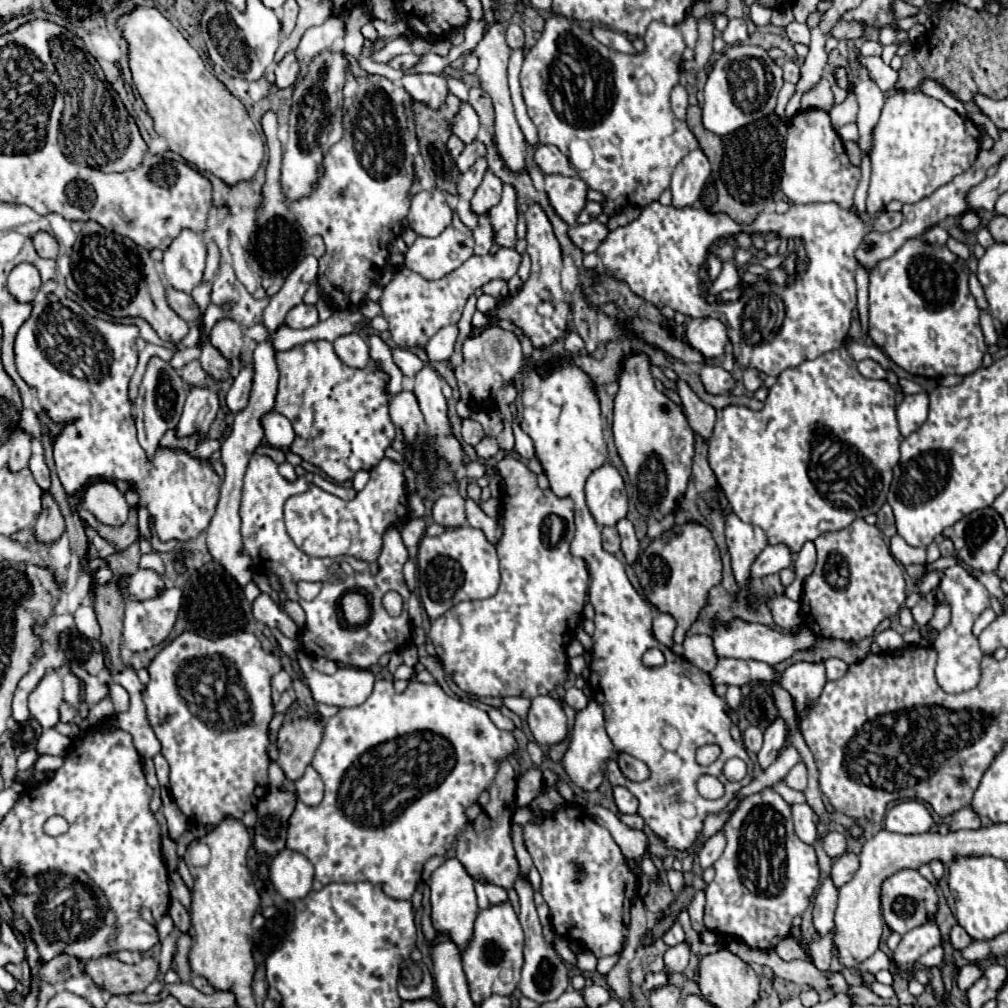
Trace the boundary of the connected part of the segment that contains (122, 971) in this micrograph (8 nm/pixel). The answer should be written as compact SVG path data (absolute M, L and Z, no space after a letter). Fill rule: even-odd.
M97 958L85 964L85 974L91 976L95 984L101 984L109 994L133 994L143 992L159 974L159 964L155 958L143 958L137 964L125 964L117 958Z

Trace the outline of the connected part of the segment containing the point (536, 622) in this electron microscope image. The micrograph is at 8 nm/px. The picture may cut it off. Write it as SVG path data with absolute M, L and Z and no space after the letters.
M507 454L497 462L499 476L503 480L501 488L501 514L499 524L503 536L497 542L497 556L501 566L501 584L495 596L477 602L459 602L447 610L441 618L431 624L429 640L437 650L437 658L443 664L445 674L467 694L475 696L523 696L535 698L541 694L551 694L559 684L567 682L567 644L575 638L581 624L583 604L589 586L589 572L583 558L575 558L569 550L575 520L573 520L573 500L559 498L549 488L541 490L537 476L529 466Z

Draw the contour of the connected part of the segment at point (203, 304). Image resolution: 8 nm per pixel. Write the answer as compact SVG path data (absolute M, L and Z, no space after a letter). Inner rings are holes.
M199 284L193 292L191 292L191 296L195 298L195 302L199 304L199 308L201 308L201 312L205 312L205 308L207 308L207 304L211 302L211 292L203 292L203 290L211 290L211 284Z

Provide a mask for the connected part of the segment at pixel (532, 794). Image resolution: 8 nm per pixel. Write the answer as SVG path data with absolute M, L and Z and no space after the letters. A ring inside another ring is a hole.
M532 768L518 777L516 786L516 804L518 807L528 806L543 789L542 771Z

